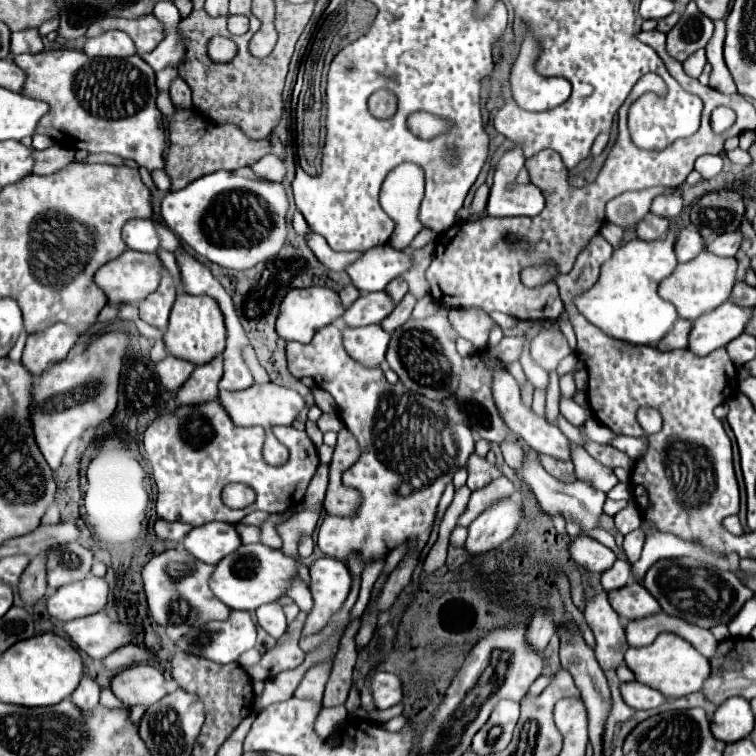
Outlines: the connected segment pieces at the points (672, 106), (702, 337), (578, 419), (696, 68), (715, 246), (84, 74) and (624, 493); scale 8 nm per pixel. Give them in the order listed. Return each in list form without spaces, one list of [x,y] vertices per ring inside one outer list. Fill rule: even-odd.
[[[676,82],[676,90],[666,92],[666,96],[658,96],[658,94],[640,96],[628,112],[630,138],[642,150],[648,150],[648,144],[650,144],[650,150],[664,150],[678,138],[690,138],[700,128],[702,108],[704,108],[702,100],[696,94],[686,92],[678,82]],[[654,124],[662,124],[662,128],[654,128]]]
[[[724,302],[724,306],[718,306],[712,310],[712,314],[704,314],[694,320],[688,348],[698,356],[706,356],[716,348],[724,348],[728,342],[744,334],[750,318],[750,308],[742,308],[734,302]]]
[[[566,398],[560,400],[560,412],[574,426],[584,426],[584,422],[592,416],[592,412],[588,408],[582,408],[574,400],[566,400]]]
[[[698,50],[696,54],[692,54],[686,62],[684,62],[684,72],[692,78],[698,78],[702,74],[702,68],[706,64],[706,54],[704,50]]]
[[[732,232],[732,234],[720,234],[714,240],[708,240],[706,250],[716,256],[736,256],[740,246],[742,246],[742,234]]]
[[[44,50],[38,54],[18,54],[12,56],[12,60],[24,68],[26,72],[26,86],[22,90],[24,96],[32,96],[36,100],[42,100],[50,106],[50,112],[44,116],[44,122],[40,122],[38,134],[50,136],[56,144],[72,150],[86,150],[90,154],[114,154],[120,158],[136,160],[138,166],[148,168],[150,172],[156,168],[164,168],[164,130],[160,126],[162,114],[156,108],[156,84],[154,84],[154,70],[138,56],[128,58],[90,58],[84,52],[78,50]]]
[[[618,484],[606,496],[612,500],[628,500],[628,498],[632,498],[632,490],[628,484]]]

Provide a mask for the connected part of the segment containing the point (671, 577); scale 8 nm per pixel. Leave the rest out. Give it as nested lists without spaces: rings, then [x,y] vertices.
[[[664,558],[650,566],[644,576],[644,588],[658,600],[668,616],[682,618],[684,622],[700,628],[714,628],[718,624],[728,626],[742,606],[754,596],[744,582],[730,570],[716,568],[714,564],[696,558]]]

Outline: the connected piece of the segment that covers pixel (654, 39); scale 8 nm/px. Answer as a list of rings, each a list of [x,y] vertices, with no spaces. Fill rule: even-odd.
[[[652,30],[652,32],[638,32],[638,40],[648,46],[666,46],[666,34]]]

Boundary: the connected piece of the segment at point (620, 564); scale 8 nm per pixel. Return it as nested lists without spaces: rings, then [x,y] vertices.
[[[616,560],[614,562],[614,566],[612,566],[612,570],[606,570],[604,574],[602,574],[602,586],[604,586],[604,590],[620,590],[620,588],[624,588],[626,584],[628,584],[628,578],[630,578],[630,562],[626,562],[626,560]]]

